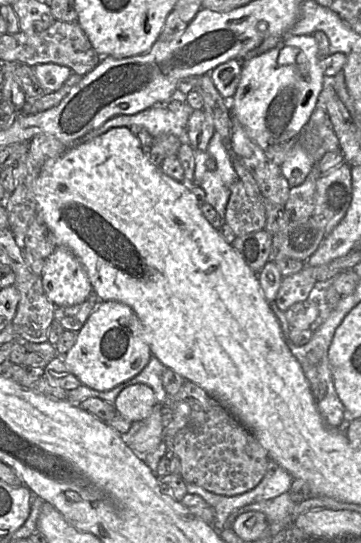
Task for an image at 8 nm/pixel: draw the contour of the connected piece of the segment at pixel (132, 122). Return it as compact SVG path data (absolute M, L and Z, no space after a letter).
M161 103L134 115L119 115L75 140L70 148L80 146L112 128L125 126L135 133L145 129L154 138L166 134L175 135L181 141L183 133L188 130L188 121L193 111L190 105L183 104L178 111L173 112L167 108L167 103Z

